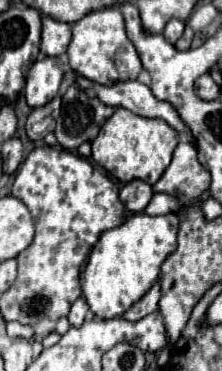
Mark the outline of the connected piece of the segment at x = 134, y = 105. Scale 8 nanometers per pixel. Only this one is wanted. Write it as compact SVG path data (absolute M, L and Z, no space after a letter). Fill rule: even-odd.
M76 77L76 83L82 89L94 87L98 99L102 99L102 103L106 103L110 107L124 107L124 109L140 115L140 117L164 119L178 133L186 133L190 137L190 141L196 145L190 129L184 125L184 121L180 119L178 111L170 103L156 99L152 95L150 87L142 85L140 81L122 81L122 83L116 83L112 87L104 87L104 85L96 85L96 83L88 81L88 79Z

